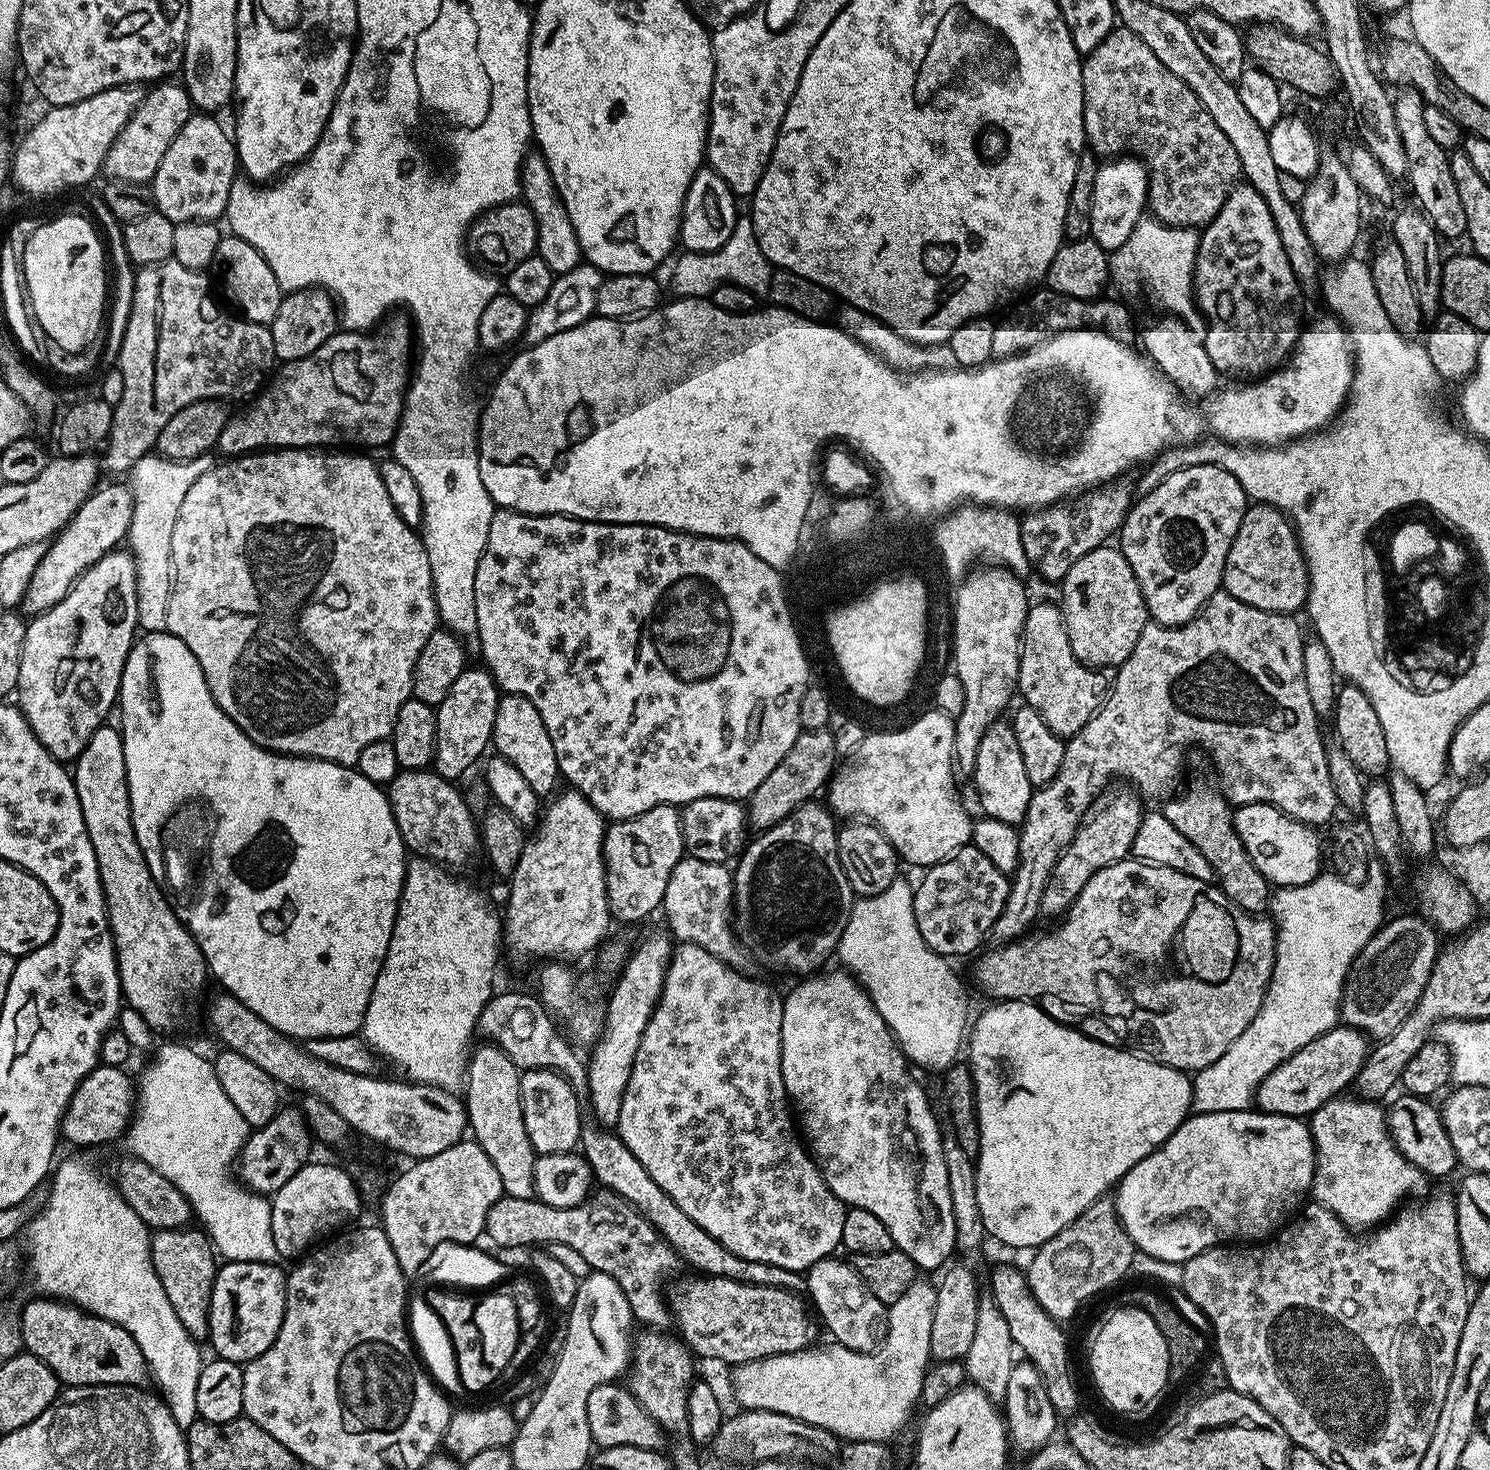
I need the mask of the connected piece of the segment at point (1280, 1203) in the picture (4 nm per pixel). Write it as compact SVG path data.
M1259 1110L1215 1112L1214 1114L1198 1112L1189 1115L1188 1119L1182 1122L1182 1126L1178 1126L1178 1130L1174 1130L1174 1134L1170 1134L1170 1138L1166 1138L1166 1142L1162 1142L1162 1146L1158 1146L1158 1150L1154 1150L1146 1158L1142 1158L1142 1162L1138 1162L1138 1166L1131 1168L1120 1179L1118 1189L1114 1194L1116 1216L1120 1220L1120 1227L1126 1230L1126 1234L1132 1240L1132 1245L1136 1247L1137 1252L1145 1252L1162 1262L1184 1265L1190 1258L1202 1254L1207 1248L1224 1246L1229 1242L1263 1242L1279 1232L1289 1217L1305 1203L1304 1195L1306 1197L1309 1195L1315 1169L1316 1147L1312 1141L1312 1129L1299 1116L1283 1116Z

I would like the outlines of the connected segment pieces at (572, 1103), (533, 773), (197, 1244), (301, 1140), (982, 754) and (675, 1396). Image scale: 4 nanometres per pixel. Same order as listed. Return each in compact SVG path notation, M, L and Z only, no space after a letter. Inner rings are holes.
M530 1068L527 1069L521 1075L520 1078L520 1085L522 1086L522 1118L526 1122L526 1134L530 1134L530 1142L534 1146L534 1150L541 1156L545 1156L546 1154L562 1154L563 1152L571 1152L573 1149L577 1147L580 1143L580 1129L582 1127L582 1119L580 1120L580 1104L582 1108L582 1100L578 1097L577 1089L570 1087L568 1085L567 1080L564 1079L563 1076L560 1075L558 1072L552 1071L550 1068Z
M504 694L497 702L497 717L491 738L491 747L506 762L512 763L526 778L527 784L534 789L534 794L548 798L557 791L556 780L561 779L558 758L554 754L554 742L550 742L550 734L546 730L546 722L542 722L542 714L524 696Z
M196 1226L174 1230L161 1228L153 1231L151 1237L152 1265L162 1282L162 1290L166 1290L166 1298L170 1298L170 1306L174 1306L174 1314L178 1314L178 1322L186 1326L186 1334L190 1334L193 1340L207 1341L208 1311L218 1267L218 1259L207 1238Z
M281 1107L273 1120L255 1129L244 1143L238 1157L239 1171L240 1168L244 1171L243 1183L261 1194L274 1194L282 1190L282 1186L286 1186L286 1182L290 1182L290 1178L294 1178L294 1174L309 1163L312 1144L314 1137L303 1111L299 1107Z
M994 723L986 734L982 734L970 779L976 783L976 796L980 799L984 816L998 818L998 822L1007 824L1023 824L1034 789L1030 778L1026 778L1026 765L1022 762L1022 750L1018 750L1018 738L1014 738L1014 730L1007 723Z
M644 1330L640 1337L635 1337L631 1345L626 1387L633 1398L644 1407L646 1414L650 1414L650 1418L654 1418L654 1422L658 1422L665 1433L684 1434L688 1430L688 1391L694 1383L694 1356L683 1339L675 1335L667 1336L668 1334L664 1330Z

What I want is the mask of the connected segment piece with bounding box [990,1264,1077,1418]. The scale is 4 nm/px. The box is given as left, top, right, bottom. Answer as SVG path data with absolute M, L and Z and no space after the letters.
M1000 1264L992 1272L992 1300L998 1306L1002 1318L1006 1318L1006 1326L1010 1326L1013 1345L1020 1348L1025 1357L1042 1374L1042 1382L1046 1386L1046 1394L1050 1394L1050 1402L1056 1407L1061 1417L1068 1418L1077 1411L1076 1384L1072 1381L1072 1360L1068 1357L1068 1336L1061 1325L1049 1316L1048 1311L1034 1298L1028 1285L1027 1275L1020 1272L1012 1264Z

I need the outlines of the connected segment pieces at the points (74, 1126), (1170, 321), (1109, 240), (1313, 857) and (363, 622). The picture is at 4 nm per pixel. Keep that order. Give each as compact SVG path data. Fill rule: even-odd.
M100 1064L78 1086L70 1098L68 1109L60 1123L59 1135L80 1148L96 1148L99 1144L108 1144L125 1135L134 1115L134 1105L138 1096L134 1091L134 1080L124 1073L123 1067L115 1068L109 1064Z
M1171 314L1163 318L1165 320L1156 320L1144 328L1143 351L1147 359L1176 385L1183 397L1207 401L1217 391L1218 373L1214 362L1210 362L1210 354L1206 354L1203 339L1193 329L1186 327L1179 318Z
M1124 154L1101 163L1096 169L1094 194L1091 204L1088 205L1088 232L1091 239L1096 240L1105 252L1115 252L1128 241L1130 234L1135 232L1136 223L1145 215L1147 202L1148 170L1143 160Z
M1242 804L1232 813L1234 830L1250 854L1250 862L1268 879L1269 885L1293 888L1310 882L1322 871L1324 848L1320 836L1311 824L1303 824L1293 816L1287 816L1273 804Z
M277 448L275 450L257 450L249 452L243 456L233 456L224 458L213 463L212 468L206 470L204 474L186 493L186 498L179 507L177 522L174 525L174 534L171 539L172 553L172 593L169 596L169 608L166 610L166 630L172 636L182 638L186 646L190 646L192 659L202 666L202 674L206 678L206 686L210 694L214 694L214 702L225 714L240 727L258 746L262 746L271 752L280 752L284 756L309 756L311 760L325 760L335 764L347 764L356 766L361 757L362 750L366 746L373 745L379 740L387 740L394 730L394 718L398 718L398 710L402 710L402 702L413 699L412 680L415 674L416 663L422 648L426 645L427 639L438 628L438 615L435 602L434 578L431 577L430 558L424 548L421 533L417 529L411 528L398 514L394 502L390 502L390 494L386 494L386 484L382 482L382 476L377 461L371 460L371 455L347 456L344 450L317 450L311 448Z

